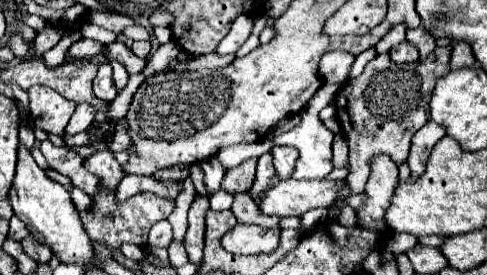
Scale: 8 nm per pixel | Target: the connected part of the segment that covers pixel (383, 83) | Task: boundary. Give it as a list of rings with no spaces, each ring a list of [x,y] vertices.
[[[435,48],[435,52],[407,66],[395,66],[389,54],[377,54],[363,70],[363,74],[335,96],[337,120],[341,132],[349,142],[349,176],[347,186],[351,194],[365,192],[365,184],[371,176],[371,162],[375,156],[389,156],[397,166],[407,162],[411,138],[429,120],[429,100],[435,82],[449,72],[451,48]]]

